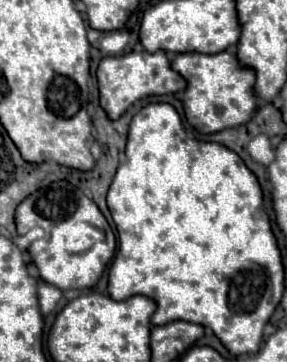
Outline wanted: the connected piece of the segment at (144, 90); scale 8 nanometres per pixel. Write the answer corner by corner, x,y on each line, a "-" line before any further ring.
142,50
142,52
128,52
122,56
102,58
96,76
100,84
100,104
112,120
120,118
140,98
146,98
150,94
158,94
158,96
172,94
186,88
186,80
172,70
170,58
162,50
154,54

